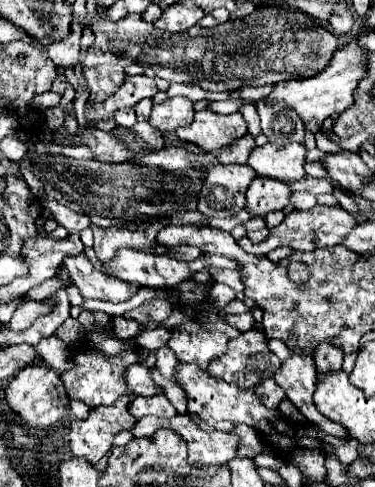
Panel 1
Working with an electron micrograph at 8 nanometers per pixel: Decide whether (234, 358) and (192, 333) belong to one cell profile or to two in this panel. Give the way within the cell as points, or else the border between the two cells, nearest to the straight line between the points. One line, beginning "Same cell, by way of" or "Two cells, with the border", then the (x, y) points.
Two cells, with the border (207, 371), (212, 360), (225, 354), (229, 340)

